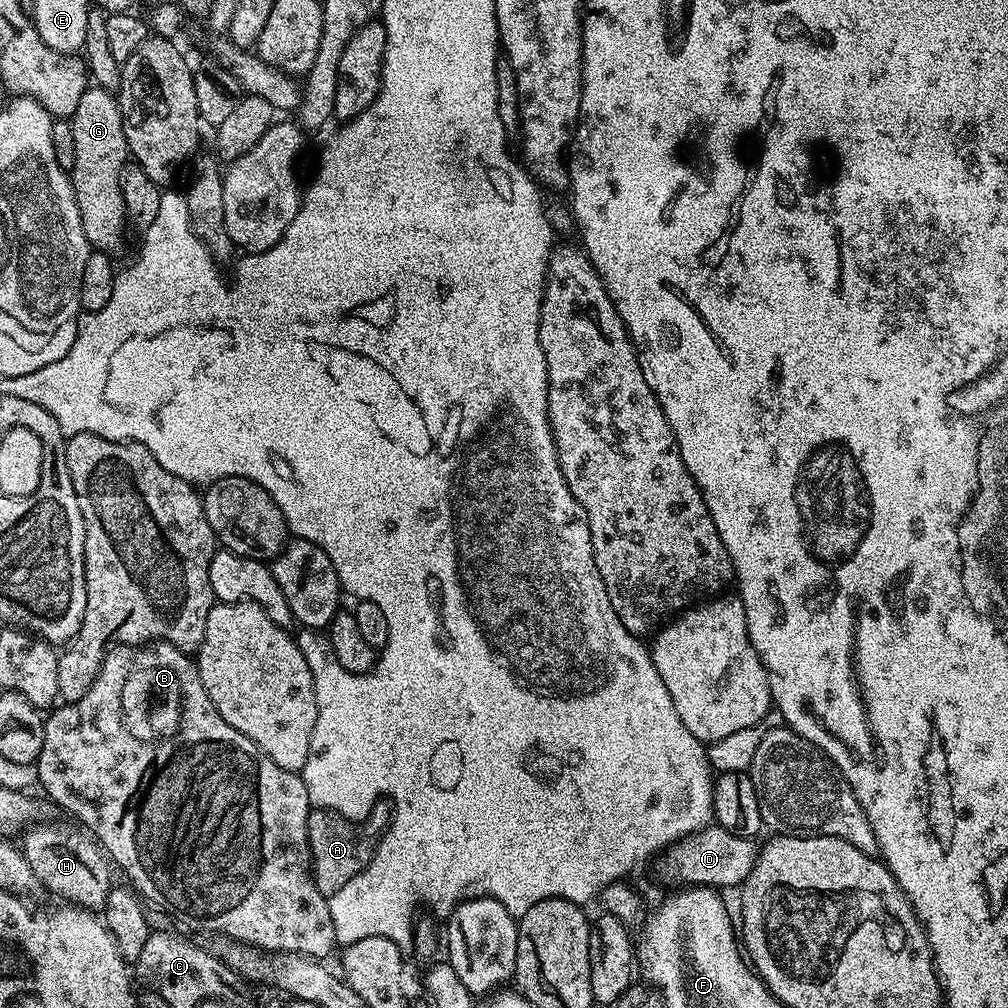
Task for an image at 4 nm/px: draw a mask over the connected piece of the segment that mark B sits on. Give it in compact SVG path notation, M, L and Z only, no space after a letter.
M157 643L155 646L133 646L130 644L117 644L115 648L109 648L104 661L100 667L100 673L94 678L94 682L90 686L90 690L86 690L86 694L76 704L61 703L59 706L53 707L51 711L44 716L44 737L42 738L42 750L40 757L36 759L34 765L36 776L40 779L40 784L44 787L44 792L57 804L60 808L65 808L76 821L79 822L94 837L97 844L106 853L107 859L113 865L116 864L122 871L128 875L127 883L145 901L147 899L152 904L169 904L170 907L176 908L176 912L180 916L189 916L192 920L205 920L212 928L217 928L224 936L229 936L232 940L241 940L244 944L253 944L256 948L265 948L265 953L275 954L277 952L293 952L294 954L302 954L313 958L328 958L332 952L332 947L337 947L338 941L334 934L334 918L330 918L330 906L328 905L328 897L322 895L318 890L318 886L312 877L312 855L310 854L310 846L308 845L308 814L310 805L308 802L308 791L304 785L304 778L301 773L291 772L290 770L282 770L282 766L278 766L269 756L262 754L262 750L258 750L258 746L254 746L254 742L250 742L250 738L246 738L246 734L242 734L238 730L234 730L234 726L230 726L230 722L226 722L226 718L222 718L222 714L218 714L218 710L214 706L214 702L210 702L210 694L206 694L206 686L200 677L200 669L197 661L193 659L189 653L176 648L173 644Z

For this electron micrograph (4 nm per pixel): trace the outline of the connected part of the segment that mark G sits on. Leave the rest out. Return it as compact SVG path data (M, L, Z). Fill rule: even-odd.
M89 86L84 89L82 98L78 98L78 106L70 118L70 124L72 124L70 179L74 198L78 202L78 214L82 214L82 230L86 230L86 238L95 251L105 252L107 256L119 258L124 252L124 232L126 233L128 228L128 219L124 216L124 203L120 189L120 171L122 166L130 160L124 133L124 119L120 113L120 101L104 88Z

